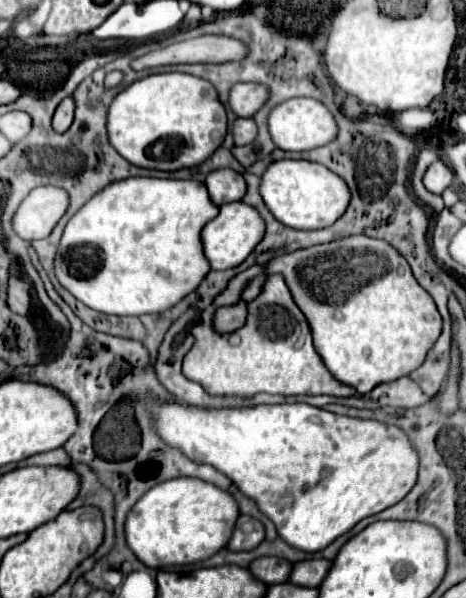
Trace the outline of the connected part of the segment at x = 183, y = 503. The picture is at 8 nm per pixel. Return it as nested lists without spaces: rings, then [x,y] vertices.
[[[177,477],[151,487],[135,507],[131,507],[125,519],[125,539],[129,549],[147,567],[187,565],[209,559],[209,555],[223,549],[237,517],[237,503],[227,491],[195,477]]]

